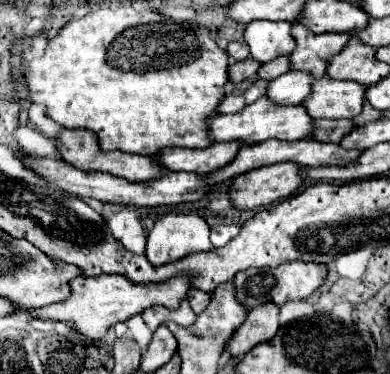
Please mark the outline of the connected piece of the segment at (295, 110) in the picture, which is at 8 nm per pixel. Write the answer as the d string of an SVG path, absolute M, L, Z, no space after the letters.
M260 97L252 105L246 105L242 111L232 115L214 115L208 119L208 131L214 141L240 141L242 145L262 143L266 139L280 141L298 141L310 137L312 117L302 105L274 105L268 97Z

